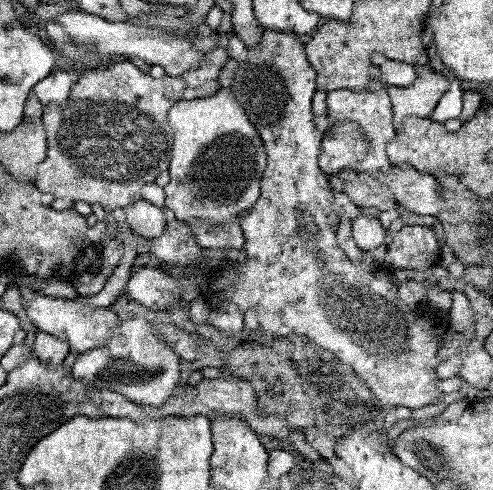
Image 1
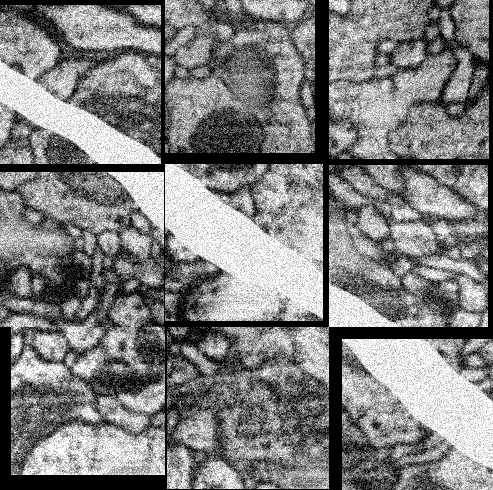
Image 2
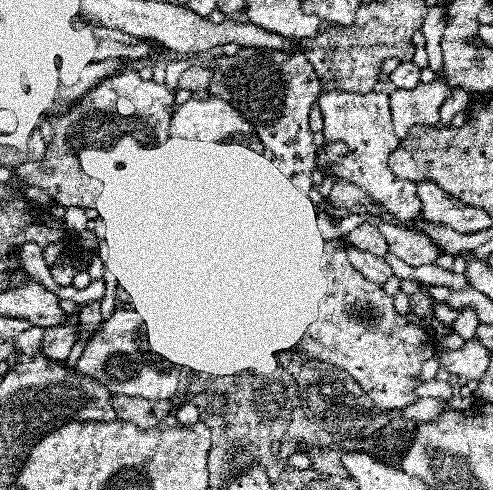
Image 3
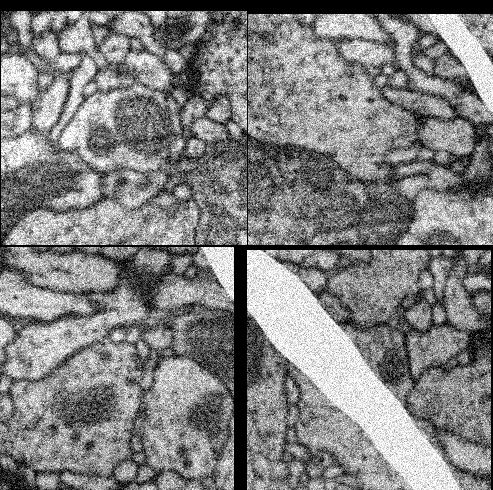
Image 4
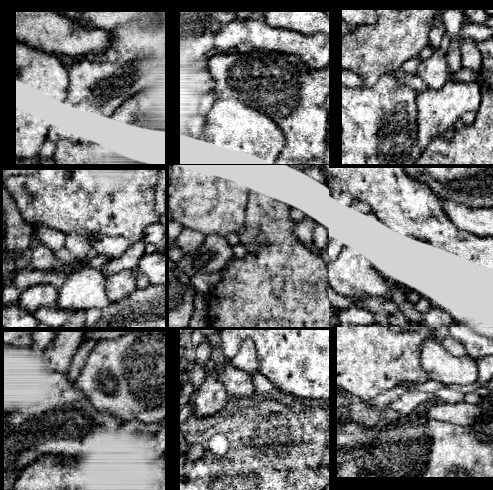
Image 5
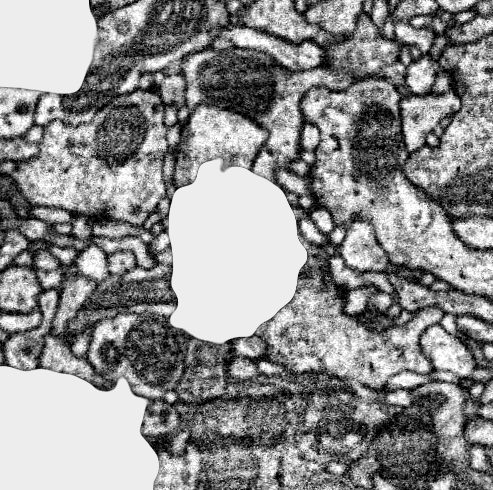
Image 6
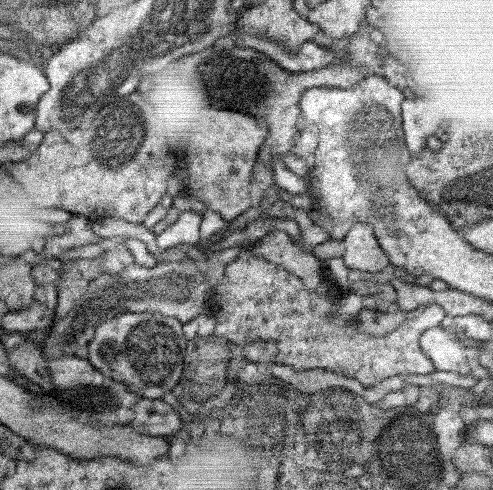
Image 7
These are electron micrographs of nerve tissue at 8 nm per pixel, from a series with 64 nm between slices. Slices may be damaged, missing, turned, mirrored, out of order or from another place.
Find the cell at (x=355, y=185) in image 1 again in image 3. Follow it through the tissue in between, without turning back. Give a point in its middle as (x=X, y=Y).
(x=344, y=195)

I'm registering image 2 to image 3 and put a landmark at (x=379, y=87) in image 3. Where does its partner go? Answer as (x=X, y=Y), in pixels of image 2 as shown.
(x=382, y=72)

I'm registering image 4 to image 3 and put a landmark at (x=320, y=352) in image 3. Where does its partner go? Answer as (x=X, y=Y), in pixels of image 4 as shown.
(x=304, y=133)

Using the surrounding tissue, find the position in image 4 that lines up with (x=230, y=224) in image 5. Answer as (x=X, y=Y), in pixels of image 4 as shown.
(x=208, y=464)

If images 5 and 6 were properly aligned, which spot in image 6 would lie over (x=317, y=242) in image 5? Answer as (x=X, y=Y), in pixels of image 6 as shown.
(x=320, y=225)

